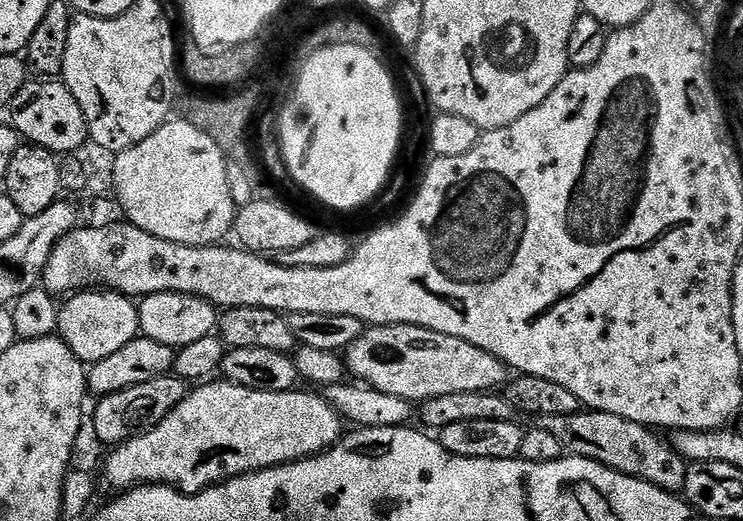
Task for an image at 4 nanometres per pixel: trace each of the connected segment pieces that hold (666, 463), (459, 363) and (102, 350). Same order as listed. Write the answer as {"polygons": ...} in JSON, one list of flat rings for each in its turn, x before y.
{"polygons":[[[581,410,565,416,543,418,542,427,550,430,550,434,558,438,558,442,562,442,565,453,569,456,597,461,615,472,657,485,666,492,674,494,683,489,687,461,683,460,665,439,663,441,659,433,643,424,630,422,616,414]],[[413,324,369,327,346,349,346,368,368,387,411,402,442,398,442,394,500,390,510,380,508,365,494,358,494,354,486,354,486,350,462,342,462,338,450,338,450,334,438,334]],[[81,290,60,304,58,334,78,359,91,366,122,350,126,342,140,335,140,309,133,297,111,290]]]}

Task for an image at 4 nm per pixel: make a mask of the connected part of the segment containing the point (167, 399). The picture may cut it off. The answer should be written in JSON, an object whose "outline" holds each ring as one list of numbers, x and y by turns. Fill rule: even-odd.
{"outline":[[174,374,154,378,154,382,142,382,142,386,134,386,126,389,125,392,110,394,99,397,95,401,96,409,90,412,90,419,94,422,94,430,98,430,98,438,106,446,123,444,131,440,133,436,153,428,158,422,162,422,174,406,181,404,190,391,190,384,187,380,180,380]]}

